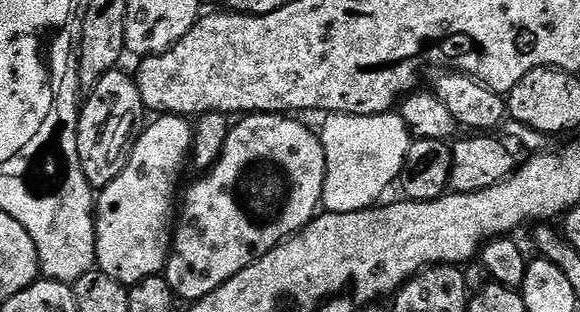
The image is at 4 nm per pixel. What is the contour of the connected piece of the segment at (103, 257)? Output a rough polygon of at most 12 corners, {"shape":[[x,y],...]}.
{"shape":[[158,115],[95,202],[98,269],[169,258],[193,124]]}

